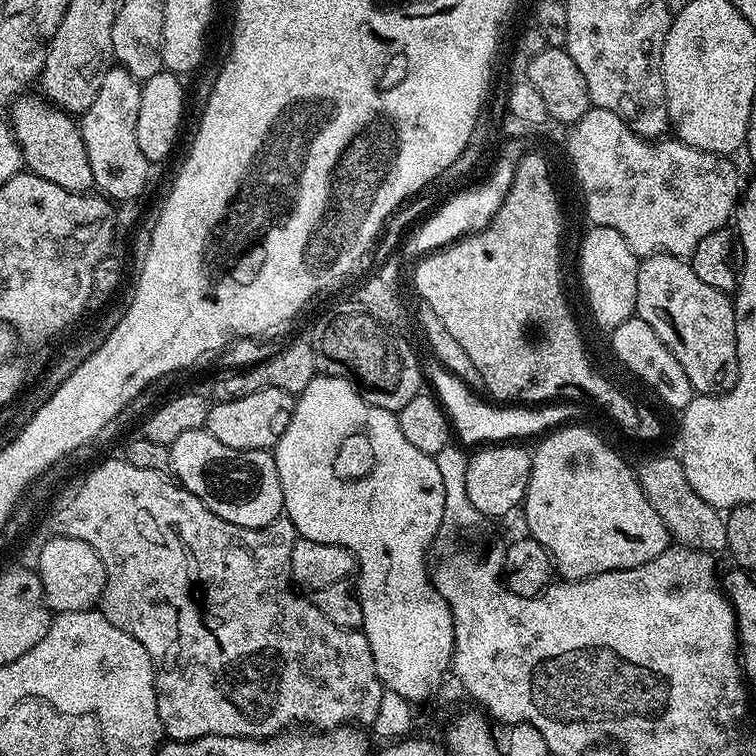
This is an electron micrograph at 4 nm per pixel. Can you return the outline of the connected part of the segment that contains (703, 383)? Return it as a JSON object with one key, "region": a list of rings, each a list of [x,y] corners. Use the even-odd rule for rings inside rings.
{"region":[[[645,256],[640,260],[638,270],[638,298],[636,299],[636,316],[678,358],[678,366],[686,370],[690,378],[693,393],[701,396],[719,396],[731,390],[738,378],[738,342],[736,341],[736,306],[733,297],[727,292],[714,290],[706,286],[698,274],[694,274],[691,263],[678,256]]]}

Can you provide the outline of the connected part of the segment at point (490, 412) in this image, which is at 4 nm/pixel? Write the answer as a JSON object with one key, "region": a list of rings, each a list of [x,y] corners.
{"region":[[[426,356],[421,359],[421,373],[428,381],[441,407],[447,413],[453,431],[462,440],[461,443],[468,444],[498,444],[519,440],[518,438],[528,438],[530,436],[539,437],[552,429],[573,423],[580,410],[570,404],[546,404],[543,406],[523,406],[512,404],[505,406],[502,404],[484,402],[468,384],[463,383],[452,372],[446,370],[440,361],[433,356]]]}

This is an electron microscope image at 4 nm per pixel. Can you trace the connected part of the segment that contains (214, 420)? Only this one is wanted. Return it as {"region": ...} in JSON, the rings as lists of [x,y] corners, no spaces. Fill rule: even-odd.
{"region":[[[273,388],[258,390],[254,394],[246,394],[246,398],[234,398],[234,402],[213,403],[208,410],[206,430],[211,436],[218,438],[222,446],[234,446],[234,450],[272,450],[282,438],[286,426],[290,426],[293,407],[294,396],[291,392]]]}

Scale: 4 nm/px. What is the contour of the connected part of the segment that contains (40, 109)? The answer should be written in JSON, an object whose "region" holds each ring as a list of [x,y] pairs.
{"region":[[[25,94],[10,105],[12,137],[20,144],[20,155],[27,171],[71,192],[87,193],[93,187],[92,171],[79,123],[69,113],[36,96]]]}

